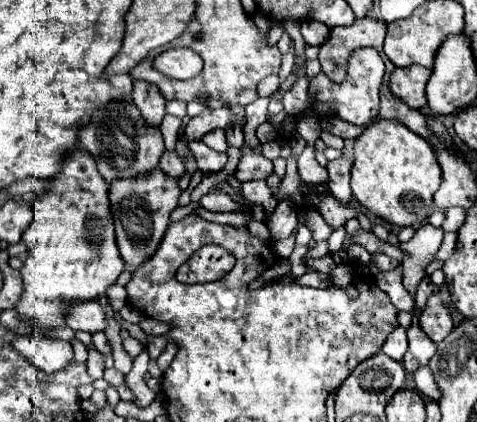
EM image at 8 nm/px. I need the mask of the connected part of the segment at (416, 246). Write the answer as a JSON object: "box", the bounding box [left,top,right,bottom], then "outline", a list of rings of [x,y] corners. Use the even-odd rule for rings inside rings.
{"box":[400,225,442,297],"outline":[[[424,225],[416,231],[416,235],[408,243],[400,243],[400,247],[408,253],[406,259],[402,259],[404,267],[404,289],[416,297],[416,287],[424,277],[424,267],[434,259],[436,251],[442,243],[442,229],[436,229],[432,225]]]}

